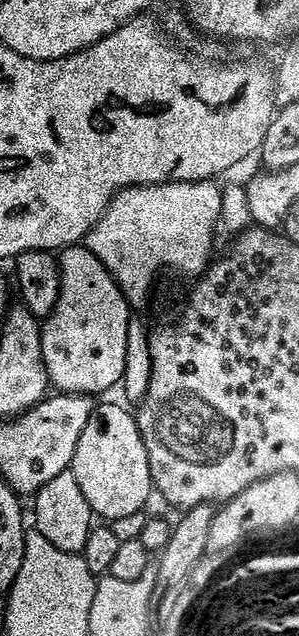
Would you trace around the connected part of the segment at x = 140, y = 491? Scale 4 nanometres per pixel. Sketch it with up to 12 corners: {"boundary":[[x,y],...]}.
{"boundary":[[97,403],[70,470],[104,522],[154,496],[135,415]]}

